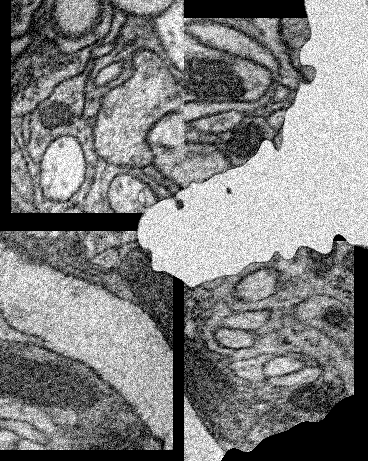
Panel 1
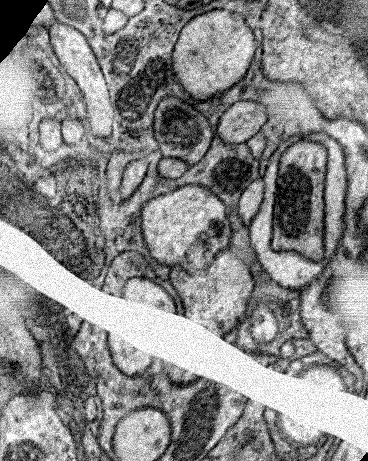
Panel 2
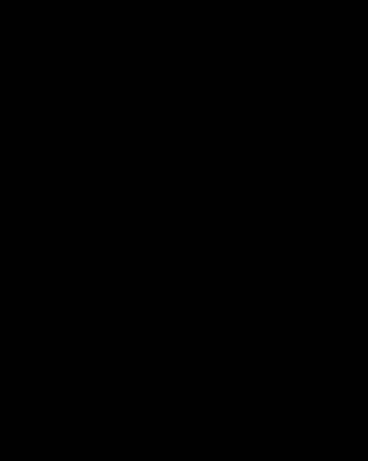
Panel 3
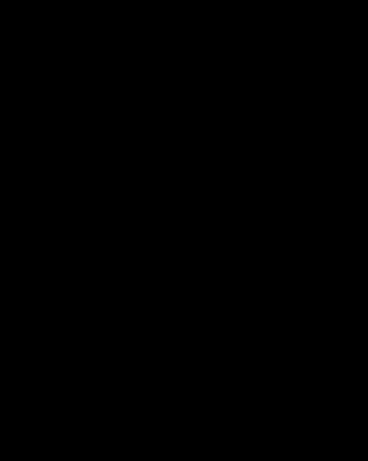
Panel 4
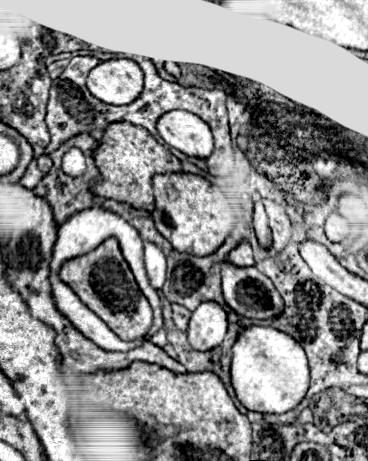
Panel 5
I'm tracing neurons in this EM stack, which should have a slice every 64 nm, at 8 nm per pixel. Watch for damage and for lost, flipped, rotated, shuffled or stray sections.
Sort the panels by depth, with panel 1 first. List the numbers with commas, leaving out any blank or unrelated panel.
1, 5, 2

